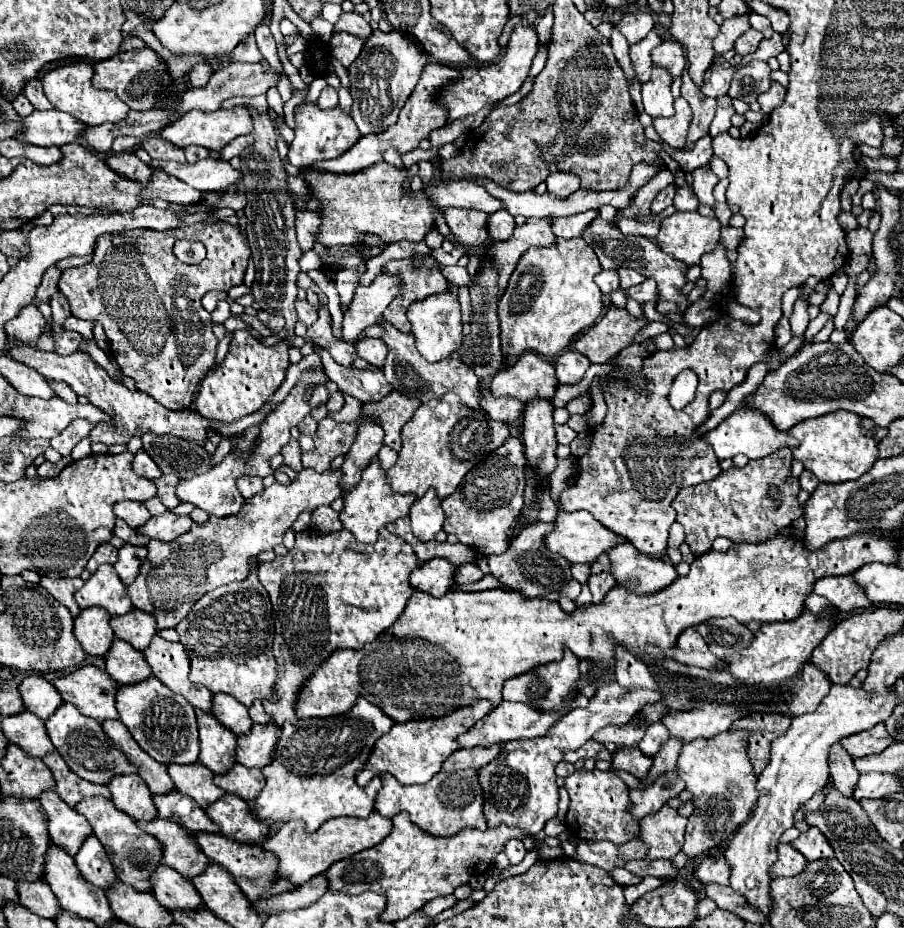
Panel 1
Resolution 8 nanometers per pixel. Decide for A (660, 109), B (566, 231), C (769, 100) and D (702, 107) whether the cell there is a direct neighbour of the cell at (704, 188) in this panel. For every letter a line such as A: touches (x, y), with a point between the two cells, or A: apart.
A: apart
B: apart
C: apart
D: apart

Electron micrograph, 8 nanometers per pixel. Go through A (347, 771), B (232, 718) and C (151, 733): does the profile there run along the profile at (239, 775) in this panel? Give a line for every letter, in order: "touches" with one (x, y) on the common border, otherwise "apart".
A: touches (262, 788)
B: apart
C: apart

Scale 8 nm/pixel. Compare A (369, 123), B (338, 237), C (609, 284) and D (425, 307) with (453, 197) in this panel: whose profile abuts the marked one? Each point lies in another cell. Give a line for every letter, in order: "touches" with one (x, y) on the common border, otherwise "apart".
A: apart
B: touches (431, 197)
C: apart
D: apart

